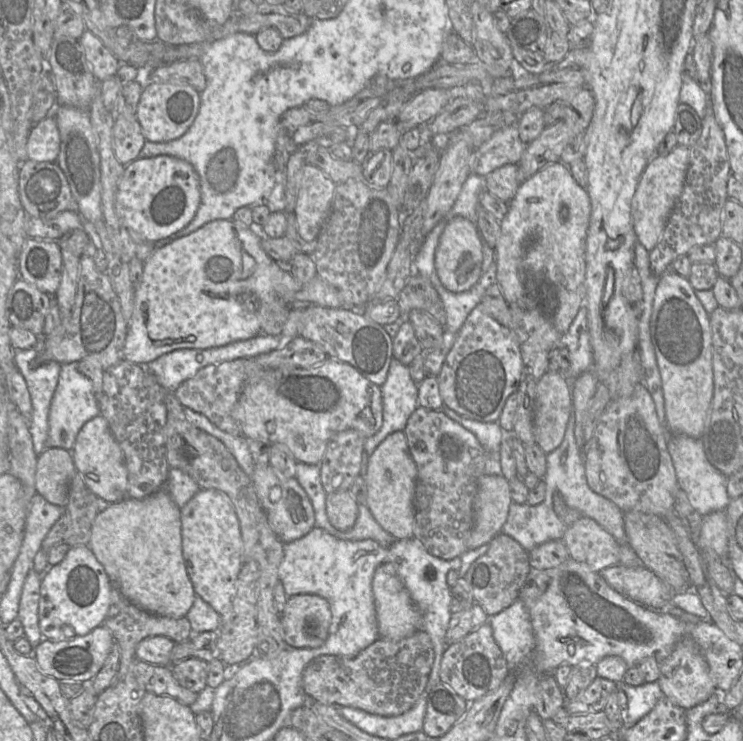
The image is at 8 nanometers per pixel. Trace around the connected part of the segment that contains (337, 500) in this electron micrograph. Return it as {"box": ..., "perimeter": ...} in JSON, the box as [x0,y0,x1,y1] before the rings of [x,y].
{"box":[327,490,358,531],"perimeter":[[[350,490],[327,494],[327,516],[330,523],[340,531],[353,528],[358,517],[358,506]]]}

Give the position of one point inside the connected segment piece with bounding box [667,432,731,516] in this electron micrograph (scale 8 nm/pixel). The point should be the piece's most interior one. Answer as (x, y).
(706, 487)

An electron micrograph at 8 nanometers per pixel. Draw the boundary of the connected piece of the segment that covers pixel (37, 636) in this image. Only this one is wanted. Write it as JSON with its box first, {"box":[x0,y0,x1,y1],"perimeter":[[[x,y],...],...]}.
{"box":[17,569,45,649],"perimeter":[[[31,569],[27,574],[21,593],[17,619],[24,628],[24,637],[35,649],[45,638],[39,628],[39,600],[42,574]]]}

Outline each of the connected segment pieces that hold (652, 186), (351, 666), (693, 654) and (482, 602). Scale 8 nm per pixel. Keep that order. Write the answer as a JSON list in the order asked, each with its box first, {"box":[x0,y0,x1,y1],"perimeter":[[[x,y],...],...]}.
[{"box":[631,145,689,252],"perimeter":[[[678,145],[665,156],[655,155],[641,175],[631,204],[638,242],[649,252],[661,238],[673,207],[680,197],[689,165],[689,147]]]},{"box":[302,630,434,717],"perimeter":[[[423,630],[398,641],[377,639],[355,656],[322,655],[311,660],[302,673],[302,687],[312,702],[334,707],[351,707],[370,714],[393,717],[411,709],[426,688],[434,663],[430,636]]]},{"box":[657,638,715,710],"perimeter":[[[690,638],[681,639],[672,653],[659,665],[660,676],[657,683],[663,695],[674,705],[688,710],[706,701],[715,692],[715,685],[709,675],[707,662]]]},{"box":[464,532,531,617],"perimeter":[[[501,532],[489,544],[486,553],[471,564],[464,578],[471,587],[475,603],[478,603],[489,617],[492,617],[519,598],[531,566],[529,551],[511,536]]]}]

